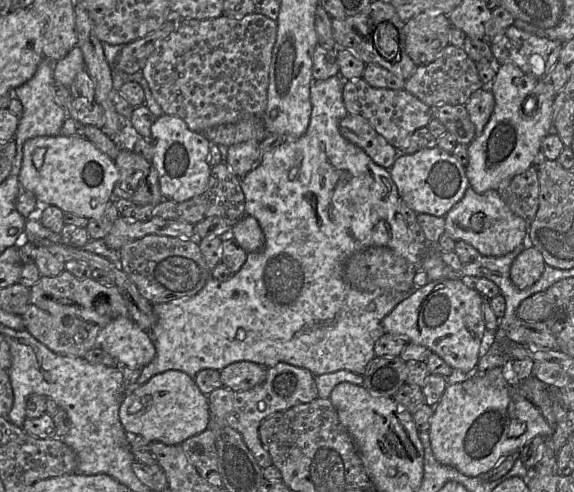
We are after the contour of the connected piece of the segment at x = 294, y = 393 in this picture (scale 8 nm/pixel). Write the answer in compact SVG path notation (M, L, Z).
M281 362L267 368L265 381L250 390L234 391L221 387L212 391L207 398L210 417L223 420L225 425L239 432L260 468L265 469L273 463L259 437L261 422L276 412L312 402L318 398L318 389L315 376L309 370Z

